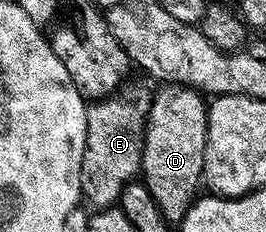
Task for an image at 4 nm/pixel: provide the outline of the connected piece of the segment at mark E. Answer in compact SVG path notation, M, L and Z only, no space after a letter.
M136 85L133 89L121 88L110 97L93 100L88 105L86 115L86 151L82 155L82 179L80 191L83 200L96 209L107 209L119 202L124 186L139 174L144 146L144 128L148 122L148 112L152 106L152 93Z

